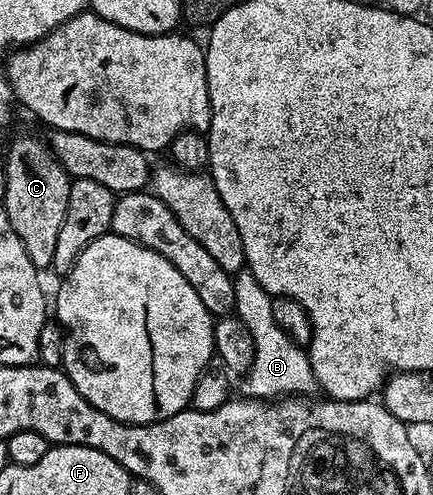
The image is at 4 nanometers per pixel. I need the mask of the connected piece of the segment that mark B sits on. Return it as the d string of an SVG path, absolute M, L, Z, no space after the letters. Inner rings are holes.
M246 268L233 275L233 287L235 316L243 324L247 324L251 340L255 340L255 360L243 376L244 393L250 398L262 400L312 395L318 389L318 385L306 347L297 346L295 340L290 340L283 328L275 324L271 313L271 295L265 291L263 284L259 284L259 280L255 280L255 276Z

